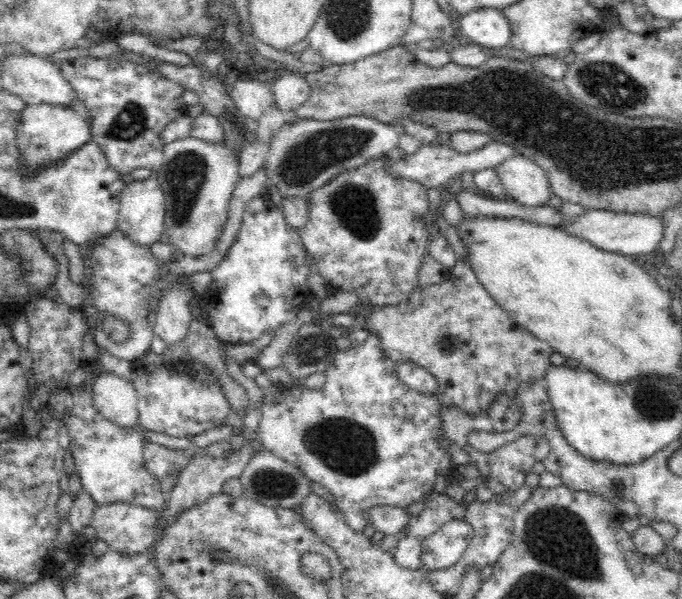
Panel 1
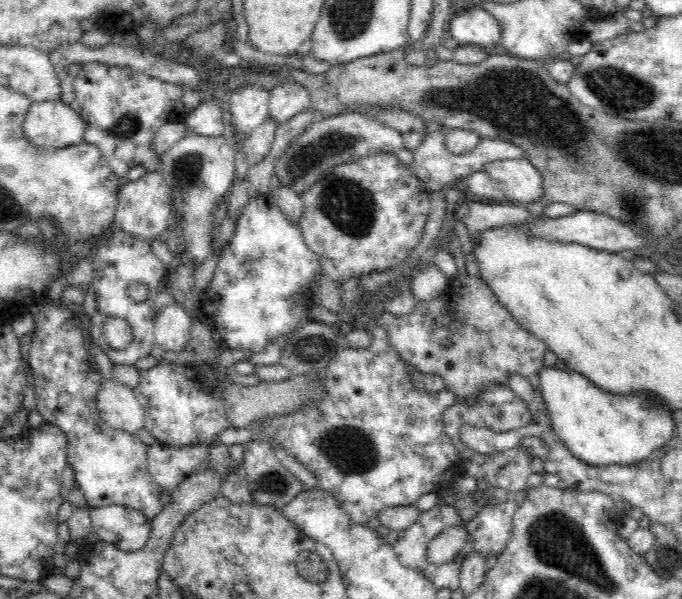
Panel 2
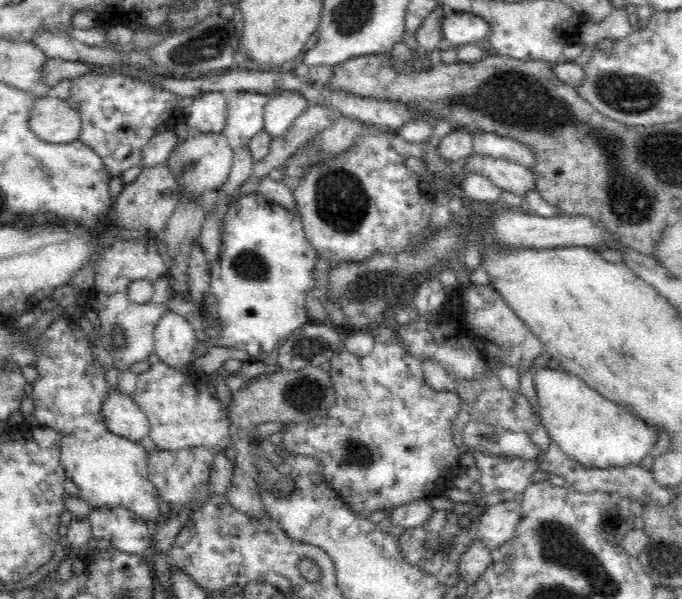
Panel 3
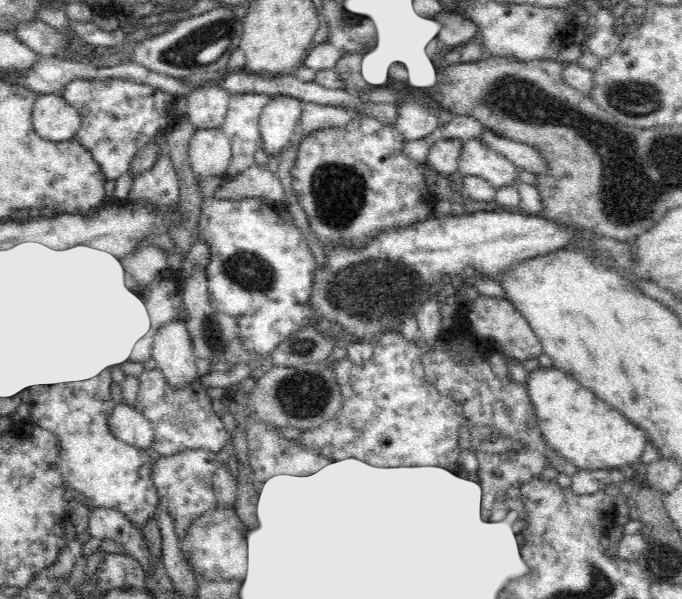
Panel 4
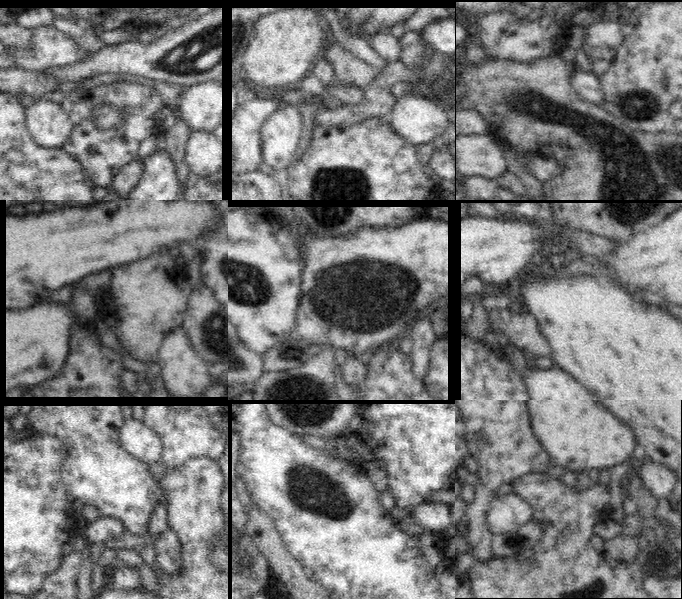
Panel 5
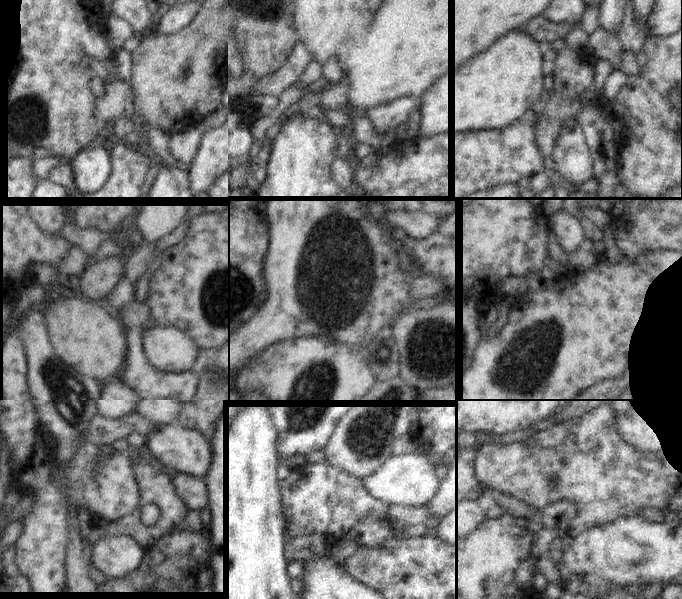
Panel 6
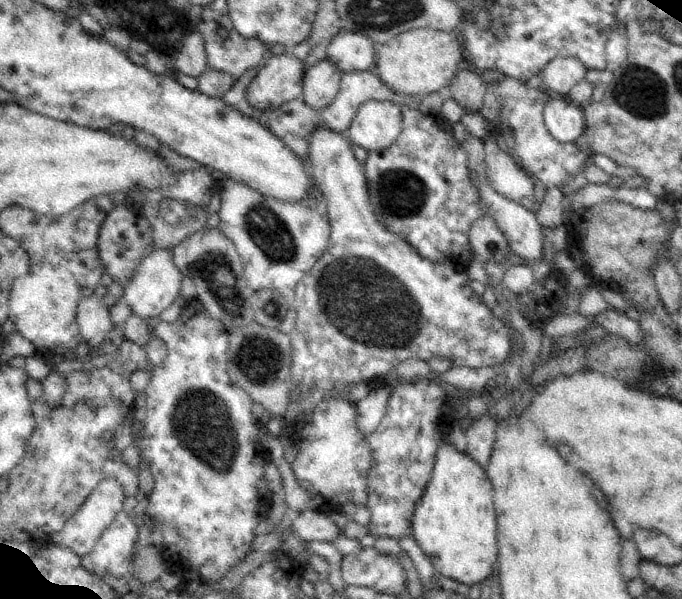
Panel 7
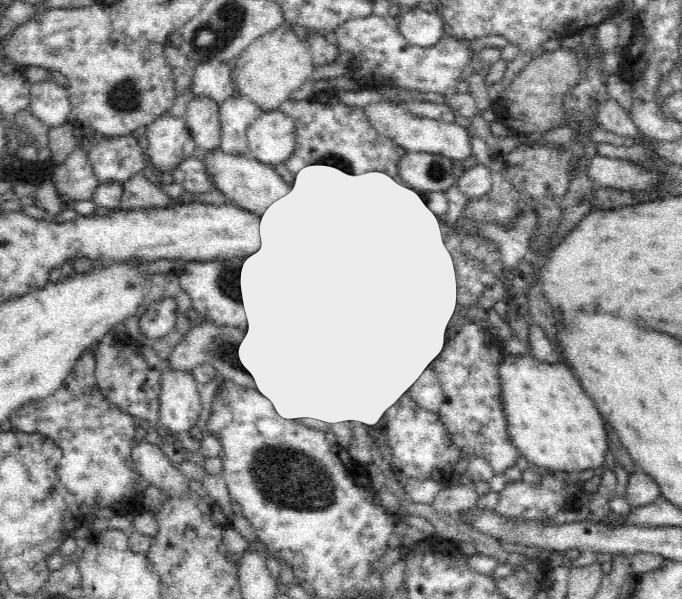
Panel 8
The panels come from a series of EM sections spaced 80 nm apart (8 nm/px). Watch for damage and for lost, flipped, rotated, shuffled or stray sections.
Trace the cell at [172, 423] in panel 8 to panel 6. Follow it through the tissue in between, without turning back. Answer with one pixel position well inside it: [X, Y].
[410, 479]

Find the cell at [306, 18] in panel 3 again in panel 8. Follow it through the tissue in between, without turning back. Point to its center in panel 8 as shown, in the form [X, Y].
[268, 71]

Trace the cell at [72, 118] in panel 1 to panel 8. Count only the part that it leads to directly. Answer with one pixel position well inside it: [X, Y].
[50, 102]

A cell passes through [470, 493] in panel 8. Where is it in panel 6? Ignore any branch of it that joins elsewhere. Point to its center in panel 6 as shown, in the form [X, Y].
[568, 228]

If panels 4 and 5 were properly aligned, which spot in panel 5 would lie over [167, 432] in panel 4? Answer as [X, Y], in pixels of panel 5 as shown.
[171, 438]

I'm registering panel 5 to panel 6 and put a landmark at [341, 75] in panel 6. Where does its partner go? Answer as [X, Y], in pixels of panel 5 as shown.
[566, 282]

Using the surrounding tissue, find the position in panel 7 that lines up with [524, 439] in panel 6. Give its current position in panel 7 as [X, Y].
[138, 400]

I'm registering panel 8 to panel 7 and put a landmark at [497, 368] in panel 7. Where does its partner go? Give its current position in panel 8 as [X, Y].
[509, 271]

